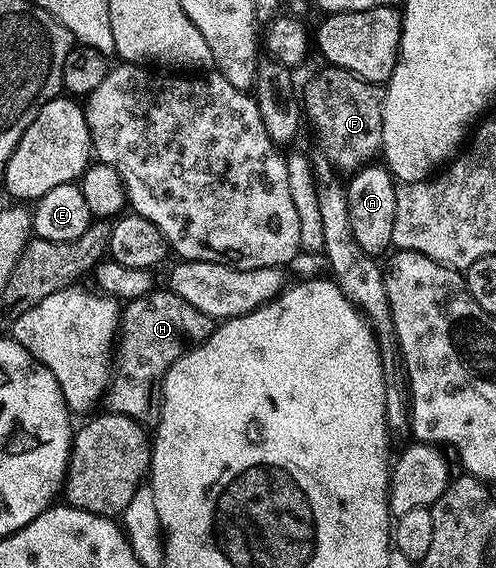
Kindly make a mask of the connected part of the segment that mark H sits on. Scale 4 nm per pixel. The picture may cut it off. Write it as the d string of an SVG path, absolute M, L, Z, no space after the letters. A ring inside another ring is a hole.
M153 289L147 295L129 300L121 308L116 346L112 352L112 374L110 385L106 388L104 403L111 412L126 414L139 423L146 425L152 417L157 416L160 407L156 400L160 395L160 381L166 376L166 370L178 360L185 351L202 342L210 336L212 321L200 309L184 301L168 289Z

